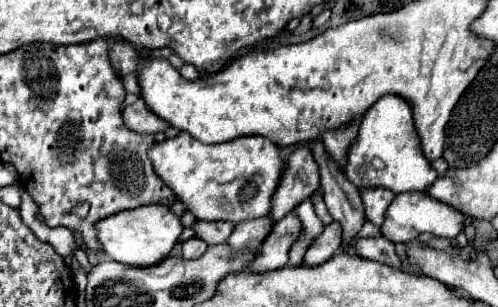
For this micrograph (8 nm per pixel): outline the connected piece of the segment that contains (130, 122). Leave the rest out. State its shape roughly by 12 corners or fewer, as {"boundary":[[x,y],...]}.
{"boundary":[[138,99],[122,111],[130,131],[142,135],[168,127]]}

